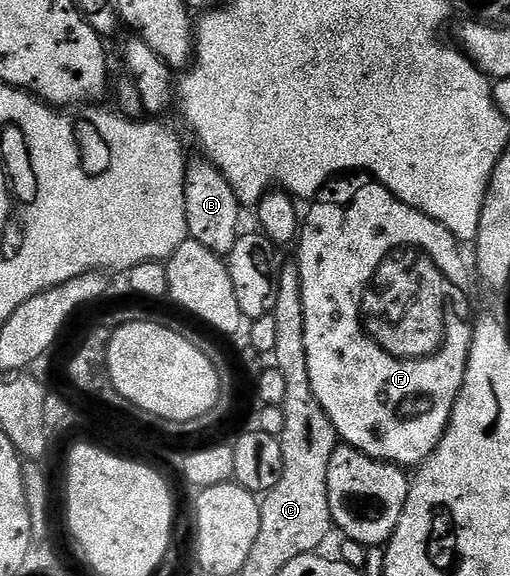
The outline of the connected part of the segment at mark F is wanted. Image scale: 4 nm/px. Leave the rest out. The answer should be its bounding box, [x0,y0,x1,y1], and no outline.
[296,172,474,468]

